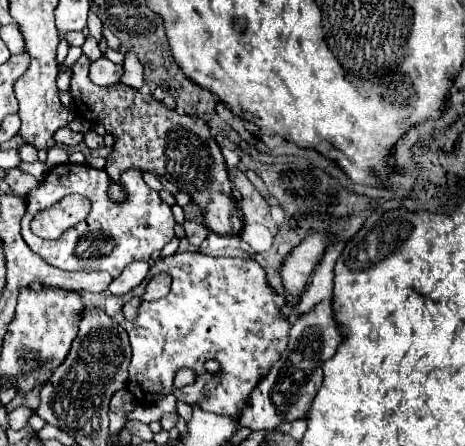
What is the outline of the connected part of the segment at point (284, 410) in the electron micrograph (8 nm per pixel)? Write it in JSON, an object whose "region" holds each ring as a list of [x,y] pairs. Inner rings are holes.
{"region":[[[332,298],[316,304],[308,314],[300,316],[288,330],[288,348],[256,390],[252,390],[248,406],[240,416],[240,428],[274,430],[284,422],[304,418],[312,406],[316,390],[322,384],[322,362],[336,354],[342,340],[344,334],[340,334],[340,326],[336,326],[336,318],[332,318]]]}

